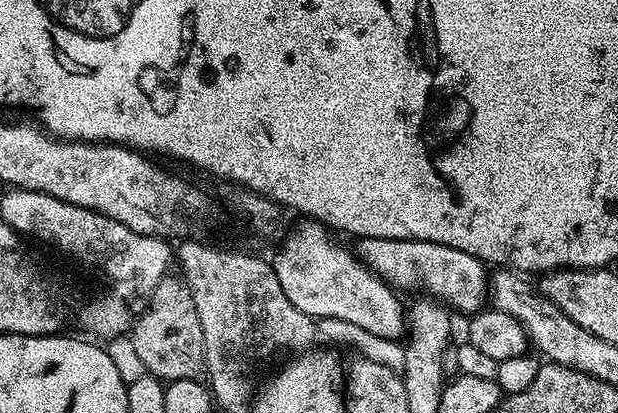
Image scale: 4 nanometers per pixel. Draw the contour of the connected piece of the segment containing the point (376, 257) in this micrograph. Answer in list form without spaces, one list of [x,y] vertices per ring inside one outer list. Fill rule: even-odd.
[[[359,238],[352,250],[357,261],[395,291],[423,290],[423,295],[465,316],[473,316],[487,305],[487,263],[468,252],[435,242],[405,242],[395,238]]]

